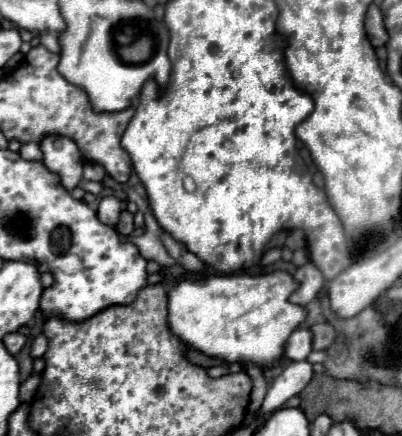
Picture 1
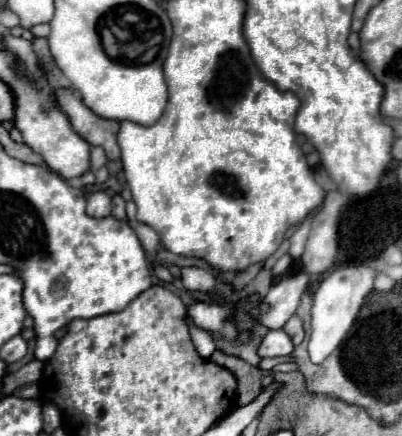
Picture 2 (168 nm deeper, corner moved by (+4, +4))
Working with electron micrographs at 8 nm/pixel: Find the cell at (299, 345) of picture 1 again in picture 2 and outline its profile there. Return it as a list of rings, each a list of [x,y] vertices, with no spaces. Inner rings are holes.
[[[280,328],[280,330],[270,330],[260,348],[258,348],[258,354],[262,358],[274,358],[274,356],[286,356],[286,354],[292,354],[294,352],[294,344],[292,344],[292,338]]]

